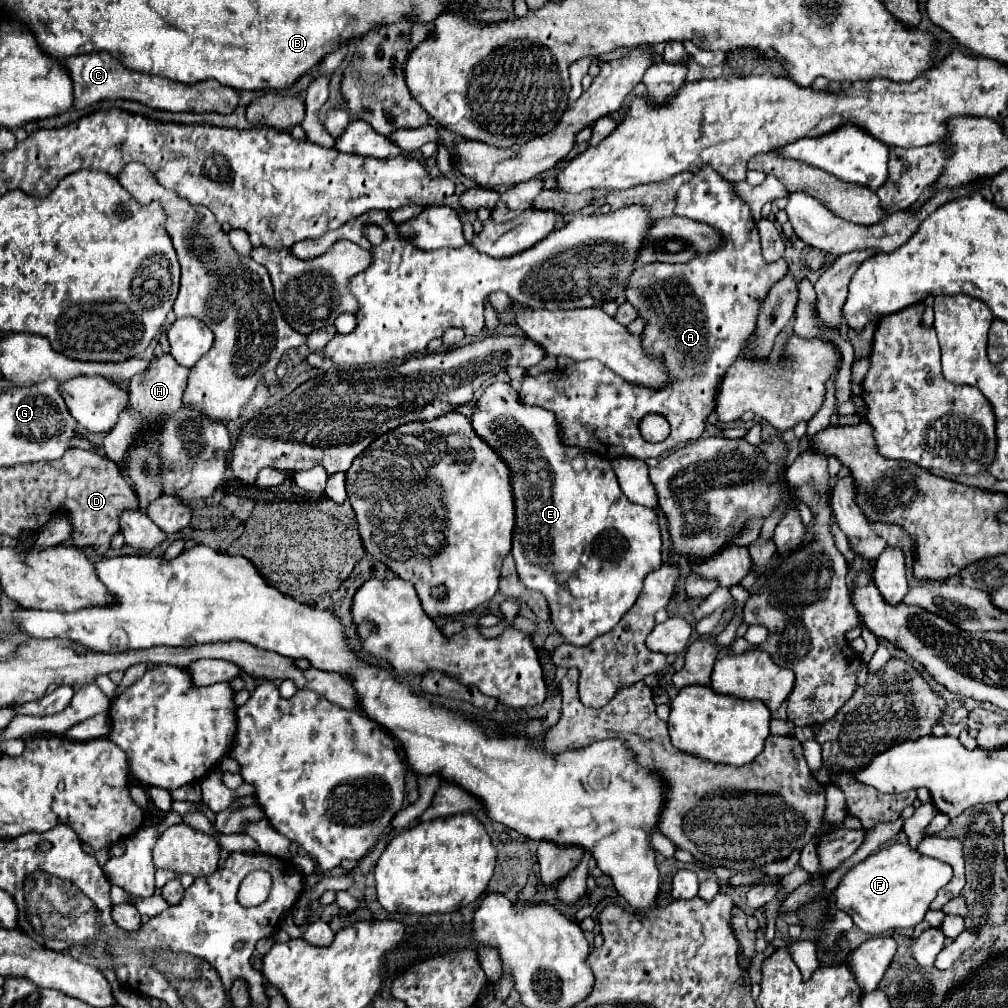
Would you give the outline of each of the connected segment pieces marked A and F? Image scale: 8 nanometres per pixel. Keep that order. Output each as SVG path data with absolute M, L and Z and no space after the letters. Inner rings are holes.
M700 169L688 185L682 185L674 213L720 229L726 237L726 245L690 263L642 265L630 277L626 299L636 305L638 315L648 321L642 331L644 347L668 359L672 375L668 389L654 391L632 385L606 369L600 361L582 361L538 377L524 377L520 389L524 403L544 407L556 415L568 445L590 449L604 459L660 457L672 451L680 441L698 439L702 435L704 419L714 405L716 385L740 355L744 341L752 335L760 301L764 301L768 289L788 273L786 259L774 263L764 261L758 229L750 217L748 205L734 195L732 183L722 179L716 171ZM646 413L660 413L668 419L672 427L668 439L656 445L642 439L638 423Z
M894 843L854 865L836 889L838 909L852 915L854 923L868 935L882 935L890 929L916 927L922 923L932 899L952 879L952 867L940 859L926 857L910 845Z

